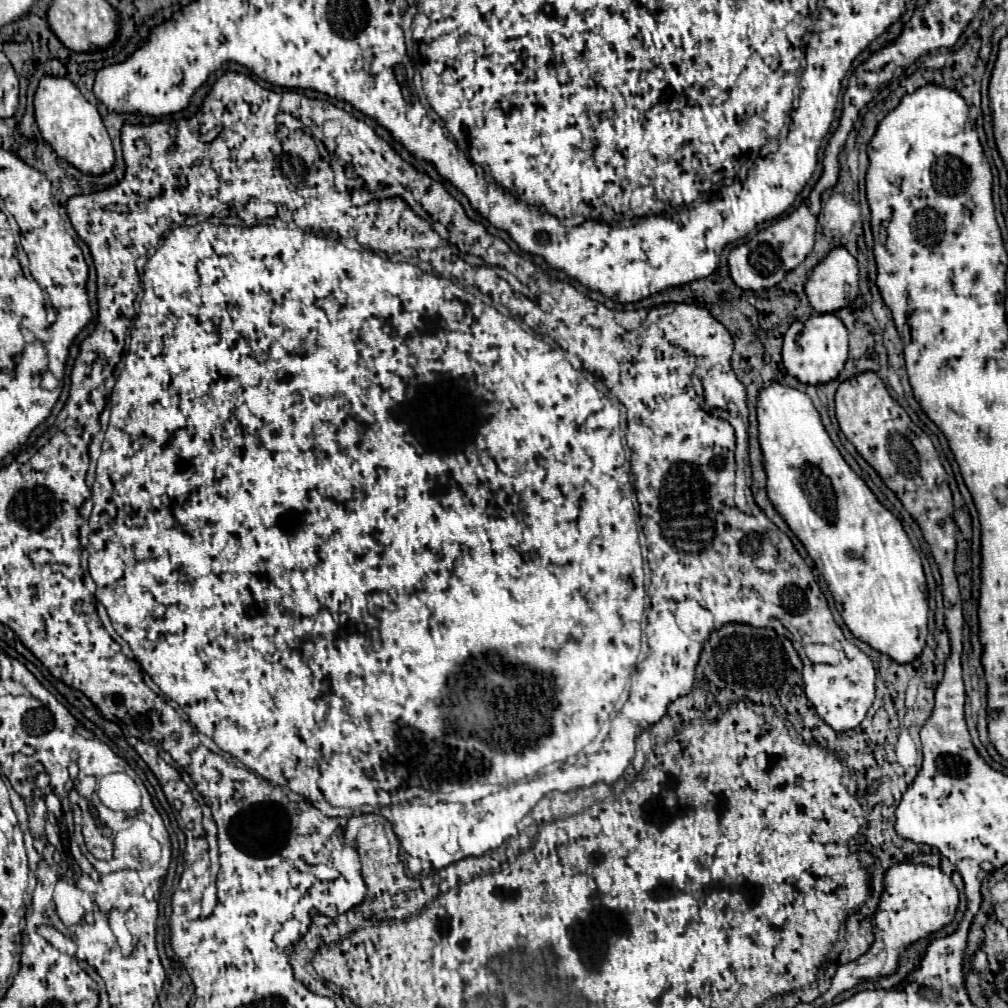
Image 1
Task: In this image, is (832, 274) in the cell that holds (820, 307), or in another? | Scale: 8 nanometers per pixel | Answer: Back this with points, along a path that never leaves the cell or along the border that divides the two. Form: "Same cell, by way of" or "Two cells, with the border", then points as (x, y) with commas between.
Same cell, by way of (821, 307)

